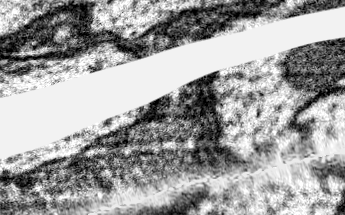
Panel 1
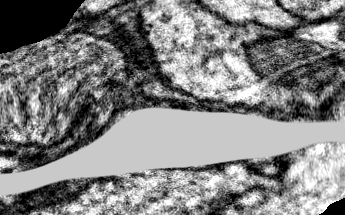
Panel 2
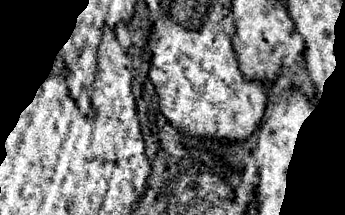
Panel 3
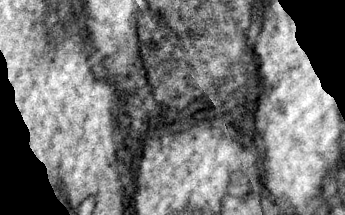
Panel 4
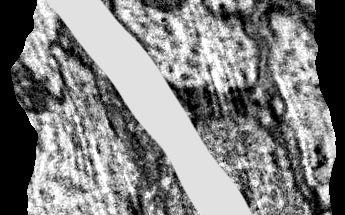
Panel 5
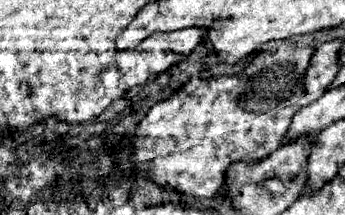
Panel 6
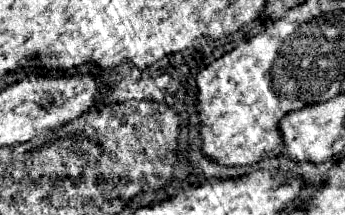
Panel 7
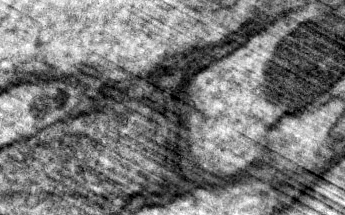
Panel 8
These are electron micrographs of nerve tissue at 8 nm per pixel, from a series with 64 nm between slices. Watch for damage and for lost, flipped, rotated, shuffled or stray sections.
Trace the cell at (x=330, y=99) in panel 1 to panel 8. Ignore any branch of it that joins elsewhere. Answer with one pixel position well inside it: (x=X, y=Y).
(x=301, y=144)

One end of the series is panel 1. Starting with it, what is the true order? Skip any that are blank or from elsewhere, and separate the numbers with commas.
1, 4, 7, 8, 5, 2, 3, 6

